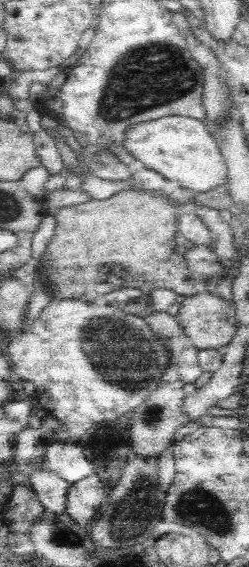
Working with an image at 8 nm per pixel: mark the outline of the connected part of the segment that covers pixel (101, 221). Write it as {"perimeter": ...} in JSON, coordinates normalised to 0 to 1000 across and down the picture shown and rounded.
{"perimeter":[[[514,330],[422,351],[378,351],[337,360],[245,367],[221,379],[221,414],[189,434],[169,459],[189,459],[189,490],[221,531],[257,527],[365,529],[402,519],[434,520],[486,508],[546,508],[586,519],[627,508],[675,508],[743,526],[799,513],[763,489],[743,455],[707,444],[707,413],[719,409],[715,381],[743,374],[731,362],[659,347],[639,337]]]}

